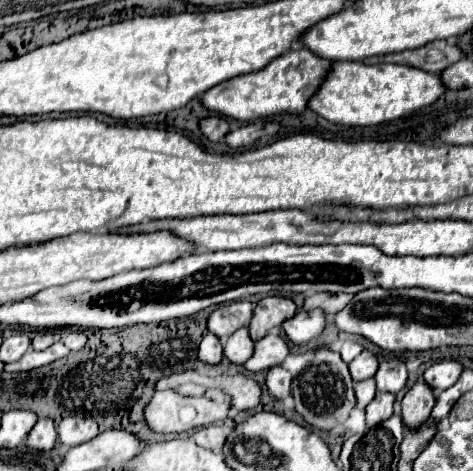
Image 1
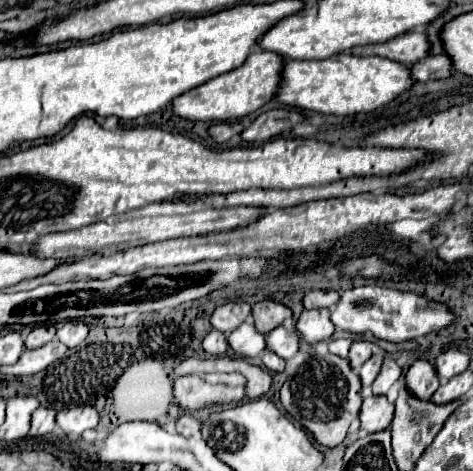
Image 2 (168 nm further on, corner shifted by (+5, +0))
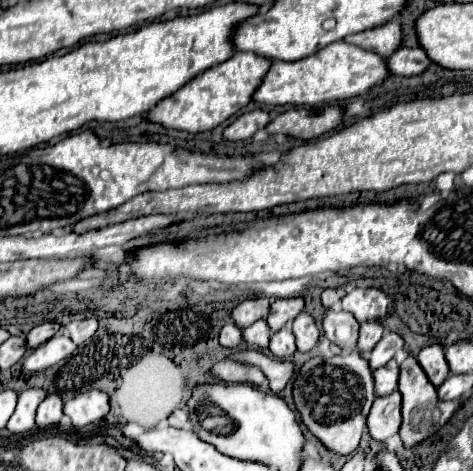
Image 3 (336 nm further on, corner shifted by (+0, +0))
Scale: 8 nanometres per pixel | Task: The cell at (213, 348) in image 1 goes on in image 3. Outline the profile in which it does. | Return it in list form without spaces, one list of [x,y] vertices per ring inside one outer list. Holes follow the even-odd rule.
[[[228,322],[220,332],[220,344],[224,344],[224,348],[236,348],[240,342],[242,342],[242,330],[234,322]]]

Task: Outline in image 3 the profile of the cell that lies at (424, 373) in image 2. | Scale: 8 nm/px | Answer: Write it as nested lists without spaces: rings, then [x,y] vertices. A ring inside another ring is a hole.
[[[440,344],[424,346],[418,352],[416,358],[418,358],[422,370],[426,372],[428,380],[434,386],[440,386],[446,380],[446,376],[448,376],[448,364],[446,364],[446,358],[444,358],[444,348]]]

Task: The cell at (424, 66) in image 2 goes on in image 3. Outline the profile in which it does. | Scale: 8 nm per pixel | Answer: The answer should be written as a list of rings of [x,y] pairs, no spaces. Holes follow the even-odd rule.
[[[402,46],[386,60],[386,68],[390,74],[396,74],[396,76],[422,74],[428,68],[428,56],[422,48]]]

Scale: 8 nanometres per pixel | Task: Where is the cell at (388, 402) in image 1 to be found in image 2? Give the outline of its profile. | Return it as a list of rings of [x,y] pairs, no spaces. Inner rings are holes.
[[[369,396],[361,404],[361,428],[367,432],[379,432],[381,428],[387,428],[393,420],[393,404],[387,402],[385,396]]]

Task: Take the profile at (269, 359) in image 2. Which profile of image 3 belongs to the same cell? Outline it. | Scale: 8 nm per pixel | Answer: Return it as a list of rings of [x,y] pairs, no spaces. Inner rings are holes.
[[[286,324],[284,328],[280,328],[278,332],[272,334],[270,338],[270,352],[278,358],[290,358],[296,352],[296,344],[294,344],[294,334],[292,334],[292,326]]]

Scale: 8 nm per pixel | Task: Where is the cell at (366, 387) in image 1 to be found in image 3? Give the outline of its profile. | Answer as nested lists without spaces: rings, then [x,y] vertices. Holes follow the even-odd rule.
[[[386,332],[386,334],[380,338],[380,342],[376,344],[376,348],[372,350],[372,354],[370,354],[370,368],[376,370],[376,368],[384,366],[388,360],[394,358],[396,350],[402,348],[402,346],[404,346],[404,340],[402,340],[400,334],[396,334],[396,332]]]

